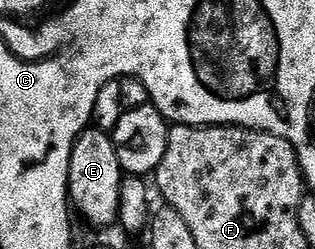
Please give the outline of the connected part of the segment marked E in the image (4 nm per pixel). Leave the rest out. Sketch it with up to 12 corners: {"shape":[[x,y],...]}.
{"shape":[[112,135],[75,142],[69,198],[93,224],[118,223],[123,173]]}

